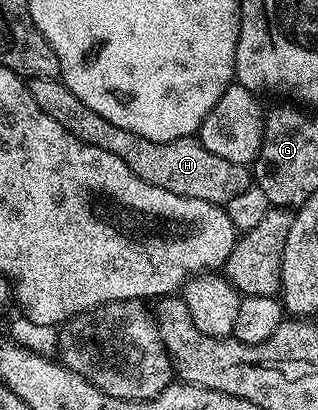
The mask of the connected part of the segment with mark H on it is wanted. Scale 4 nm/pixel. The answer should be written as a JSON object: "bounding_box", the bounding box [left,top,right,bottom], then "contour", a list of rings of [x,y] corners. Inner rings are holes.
{"bounding_box":[27,78,254,206],"contour":[[[34,78],[28,80],[27,85],[42,114],[50,114],[50,118],[74,134],[74,138],[90,146],[98,146],[98,150],[107,150],[114,154],[114,158],[122,158],[122,162],[126,162],[126,166],[130,166],[130,170],[134,170],[142,182],[150,182],[150,186],[158,186],[162,190],[170,190],[170,194],[186,198],[202,198],[202,202],[221,206],[228,205],[230,198],[242,194],[242,190],[253,187],[254,177],[245,165],[226,162],[226,158],[210,154],[210,150],[206,150],[198,138],[183,136],[174,142],[150,142],[150,138],[130,134],[122,130],[122,126],[106,122],[102,114],[90,110],[90,106],[86,106],[86,102],[74,95],[59,78]]]}

